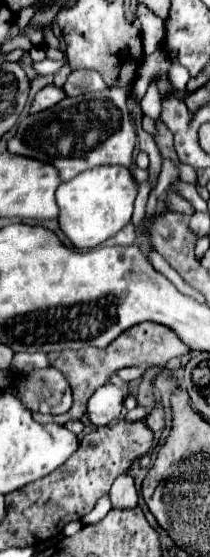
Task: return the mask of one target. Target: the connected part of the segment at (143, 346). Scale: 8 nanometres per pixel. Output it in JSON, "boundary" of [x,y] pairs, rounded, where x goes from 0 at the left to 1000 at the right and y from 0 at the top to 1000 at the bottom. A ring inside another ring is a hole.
{"boundary":[[[695,576],[695,580],[667,580],[648,587],[619,587],[610,594],[590,594],[590,601],[571,601],[562,609],[543,609],[505,627],[448,627],[448,623],[419,623],[400,630],[352,630],[352,627],[324,627],[324,630],[286,630],[267,637],[229,637],[238,645],[238,655],[305,666],[314,680],[333,684],[343,691],[343,702],[352,702],[352,731],[333,731],[324,741],[305,745],[190,745],[190,741],[162,741],[162,752],[190,756],[190,759],[276,759],[276,763],[305,763],[324,756],[381,756],[400,745],[410,745],[410,731],[419,731],[419,716],[448,709],[448,702],[495,691],[514,684],[524,673],[543,673],[543,666],[581,662],[581,659],[638,659],[638,655],[714,655],[714,659],[771,659],[790,655],[810,645],[829,641],[867,641],[905,634],[905,623],[838,601],[819,598],[810,587],[781,587],[781,583],[752,583],[752,580],[724,580],[724,576]]]}

